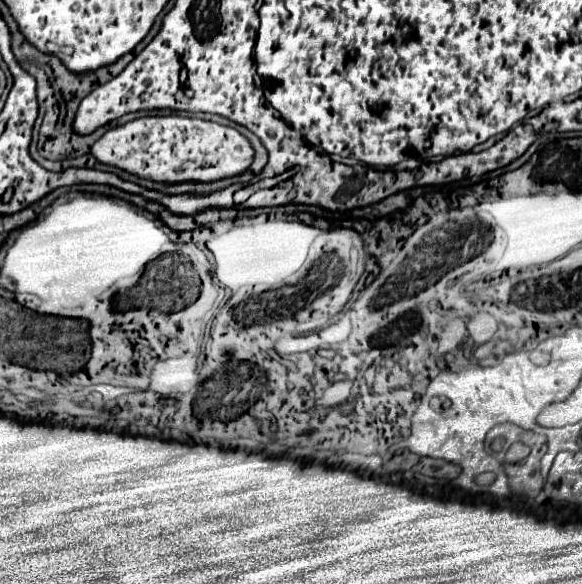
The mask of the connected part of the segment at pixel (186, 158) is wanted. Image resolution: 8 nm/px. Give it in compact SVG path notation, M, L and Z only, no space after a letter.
M175 114L143 116L123 126L115 126L91 146L91 154L103 164L117 166L155 182L211 182L241 174L253 162L253 148L249 140L235 128Z

